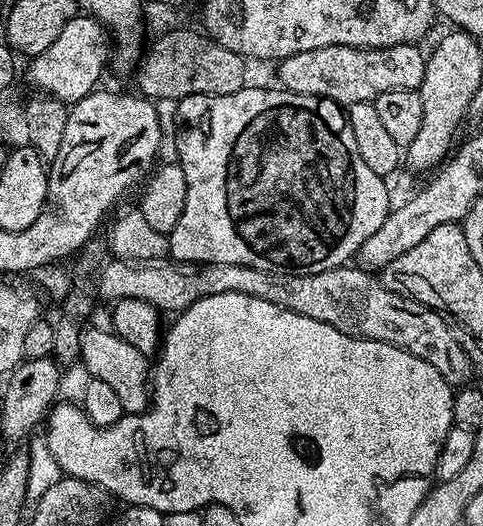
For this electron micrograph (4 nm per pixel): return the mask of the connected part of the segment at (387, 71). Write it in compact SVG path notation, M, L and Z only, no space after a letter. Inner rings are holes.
M416 44L392 45L382 49L356 49L332 45L331 47L315 47L315 51L299 51L299 55L291 55L276 66L281 76L280 84L291 93L302 93L312 97L326 97L336 101L342 107L348 107L360 101L374 101L379 95L396 89L420 90L425 70L424 52L420 53Z

